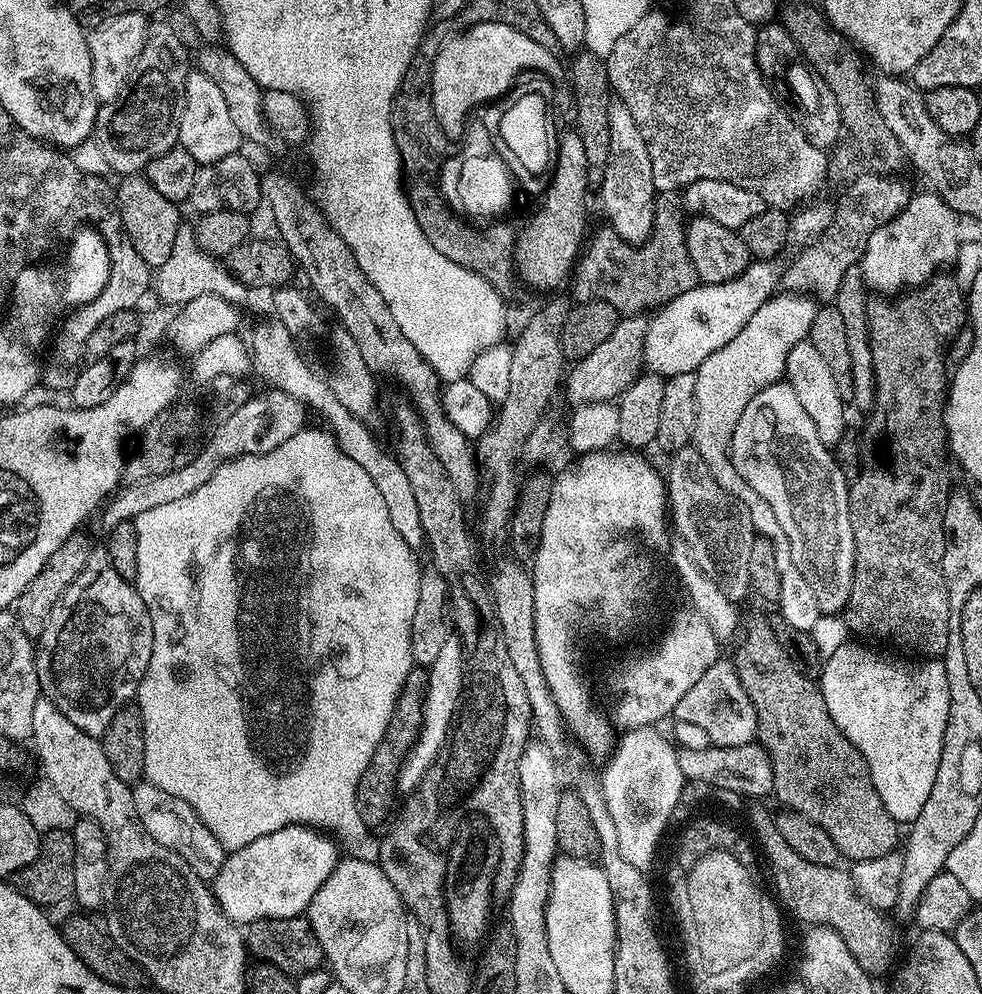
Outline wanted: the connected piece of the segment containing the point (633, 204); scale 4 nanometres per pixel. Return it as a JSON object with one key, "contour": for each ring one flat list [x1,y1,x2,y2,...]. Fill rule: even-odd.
{"contour":[[613,99,608,106,608,122,610,128,610,150,608,161,602,173,604,181,600,184,600,196,604,199,604,212,608,215,607,223,631,244,645,244,650,238,654,226,656,201,658,193,654,186,654,170,650,170,650,150,646,150,646,138,642,138,642,130,638,130,638,122,634,122,634,114,626,110,621,100]]}

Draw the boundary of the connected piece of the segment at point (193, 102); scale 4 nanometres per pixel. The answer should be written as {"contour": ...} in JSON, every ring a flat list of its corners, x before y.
{"contour":[[192,70,188,73,188,80,184,83,182,93,182,107,178,112,180,122,179,147,188,151,197,165,216,166,224,156,236,156,239,153,242,137,233,120,229,117,229,109,222,93,214,82,202,71]]}

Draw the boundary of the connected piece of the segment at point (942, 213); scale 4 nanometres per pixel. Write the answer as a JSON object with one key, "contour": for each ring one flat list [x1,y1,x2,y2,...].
{"contour":[[931,190,917,191,911,202,893,220,880,224,870,234,859,266,864,271,865,285,876,294,900,294,910,286,925,281,931,269,938,264,956,262,962,243,960,228,956,225,958,213,946,206,942,197]]}

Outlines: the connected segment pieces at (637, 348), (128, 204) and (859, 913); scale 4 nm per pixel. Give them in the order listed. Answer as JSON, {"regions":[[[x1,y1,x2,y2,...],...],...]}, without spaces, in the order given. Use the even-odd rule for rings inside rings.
{"regions":[[[640,314,625,315,617,322,614,332,606,342,599,343,590,354,575,361,576,368,567,373,568,400,572,406,595,402,612,402,620,393,636,381,641,375,644,359,644,336,648,332,648,320]],[[133,174,130,176,120,176,118,182,120,185,115,185,114,195,116,198,116,209,120,212,120,218,118,221,119,227,124,227,123,235,132,244,134,250,142,256,144,262,146,262,152,270,159,269,162,262,166,262,166,258,170,258,170,250,174,250,174,238,178,238,178,234,182,230,182,224,180,224,180,212,178,209,177,201,171,200,170,198,162,198,162,194,158,194,158,190,154,190,154,186,150,186,150,182,142,174]],[[768,810,760,812,760,816,748,816,748,818,759,831,768,855,772,856,781,886,779,892,782,892,786,902,804,918,836,924,835,932,847,942,850,952,854,954,855,960,859,962,864,972,871,976,884,973,892,964,896,948,896,928,889,919,891,917,865,903,857,892,852,892,850,882,846,880,844,874,826,868,817,869,798,858,791,845,787,845,786,838,779,833,775,819]]]}

